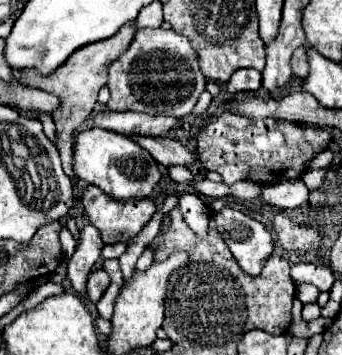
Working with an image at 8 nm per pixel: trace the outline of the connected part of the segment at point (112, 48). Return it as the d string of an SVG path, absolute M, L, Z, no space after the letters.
M128 22L124 24L124 28L120 28L120 32L116 32L116 36L108 38L108 40L102 40L100 44L88 44L80 50L76 50L66 62L64 66L60 66L52 76L42 76L38 74L34 69L26 69L22 72L18 72L16 76L17 80L20 80L24 86L30 86L30 88L40 88L40 90L46 90L50 94L56 94L60 96L60 100L64 100L64 108L60 108L60 112L56 112L54 116L54 122L56 122L56 134L58 134L58 150L60 150L60 158L62 158L62 168L64 172L76 180L76 174L72 170L72 132L76 128L82 126L82 122L90 116L90 112L94 110L94 104L96 104L96 96L98 96L98 90L106 84L108 80L108 66L122 54L126 52L126 48L130 46L134 34L136 34L136 24L134 22Z

